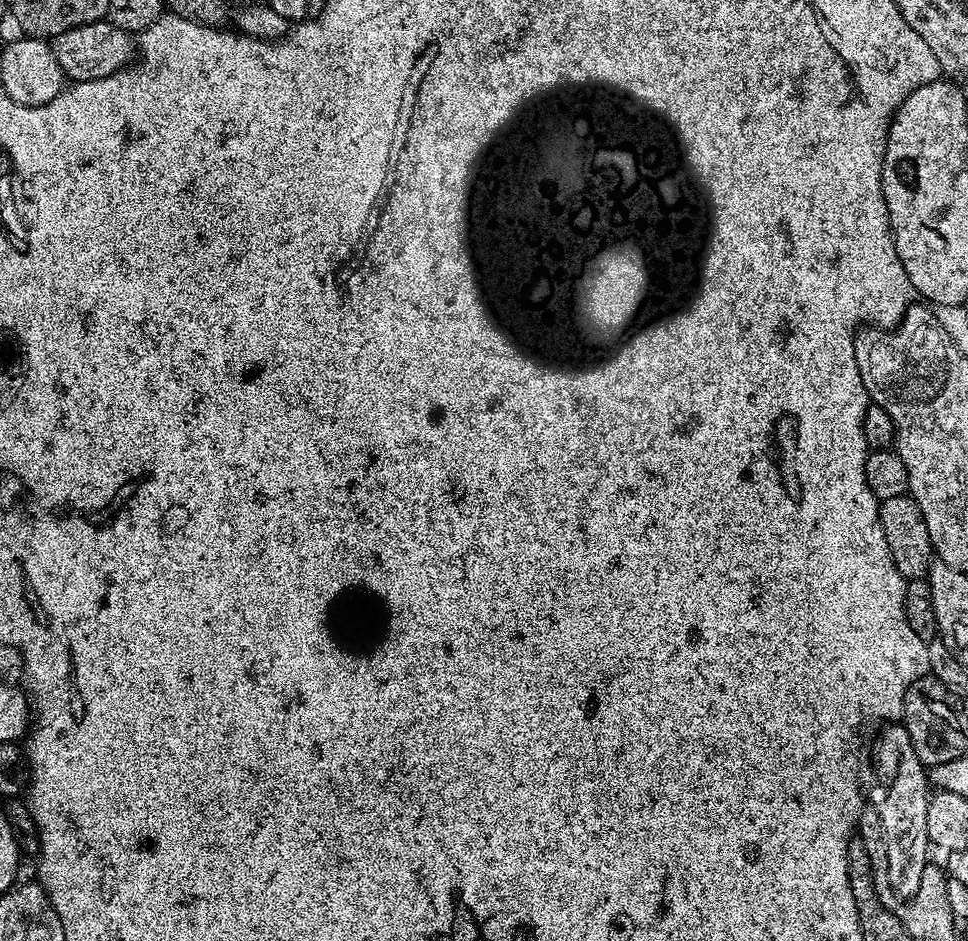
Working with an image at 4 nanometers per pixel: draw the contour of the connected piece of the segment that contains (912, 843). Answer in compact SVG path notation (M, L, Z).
M892 722L876 744L876 781L872 784L870 804L882 818L882 834L886 834L888 855L888 884L903 898L918 894L918 882L922 882L922 870L930 863L930 845L926 830L926 810L930 795L930 776L926 765L914 754L910 734L903 723Z

